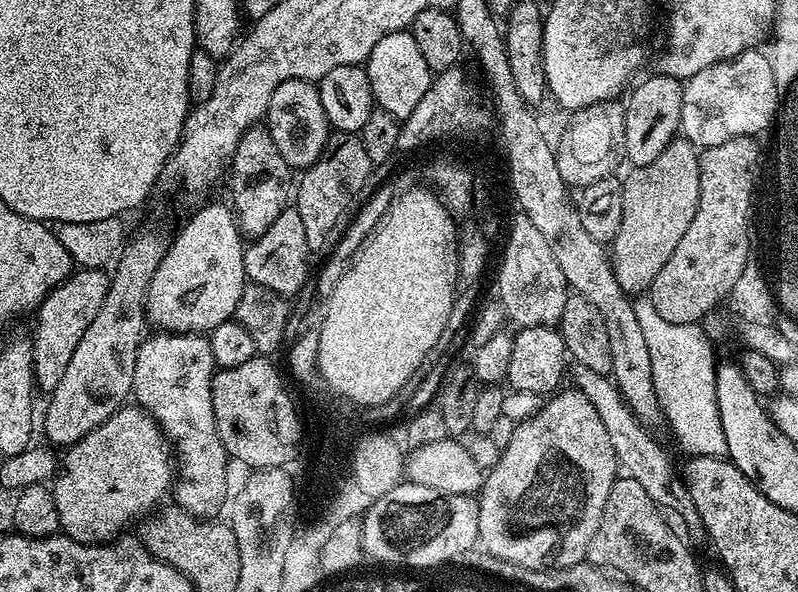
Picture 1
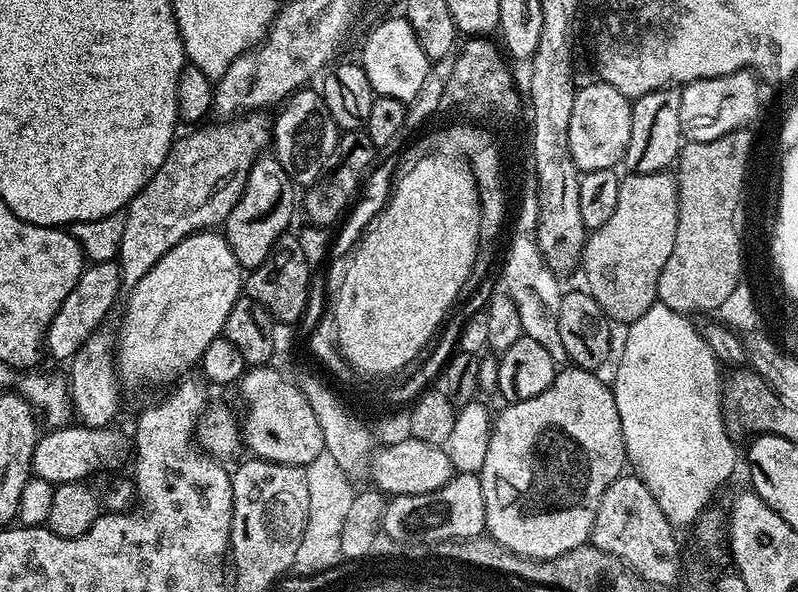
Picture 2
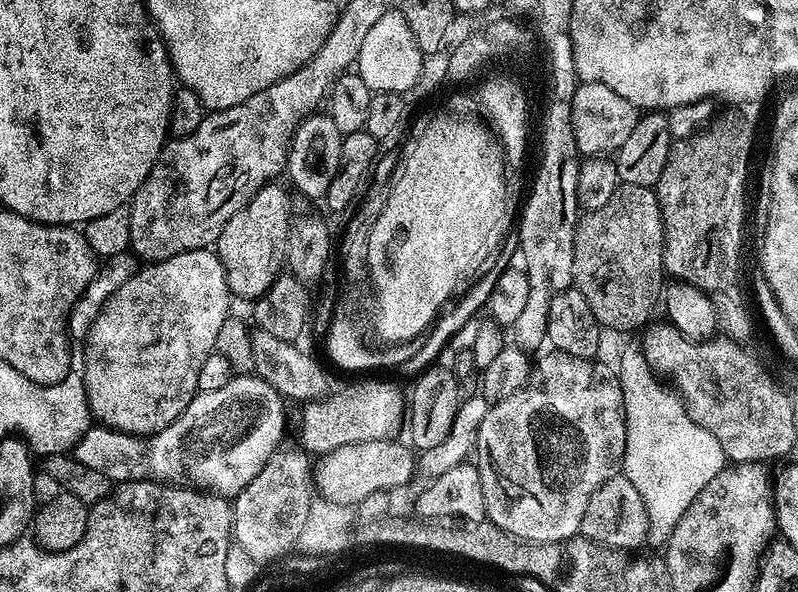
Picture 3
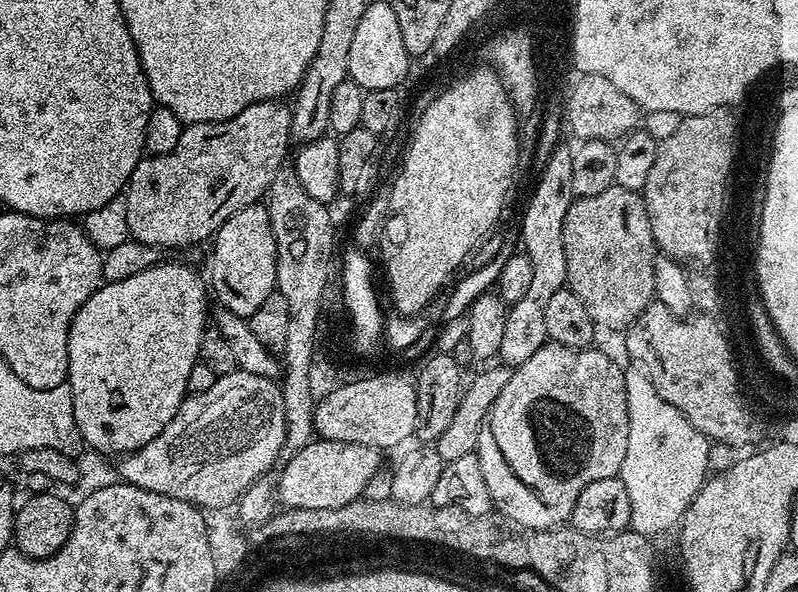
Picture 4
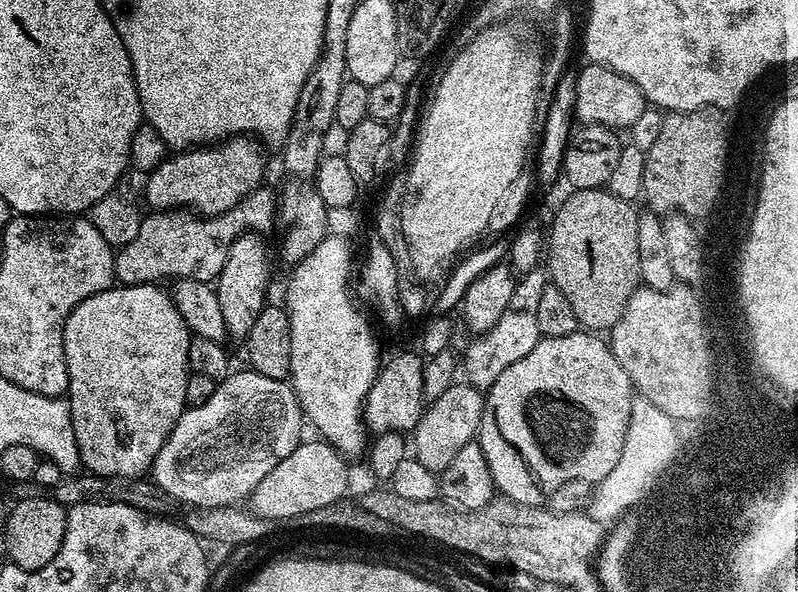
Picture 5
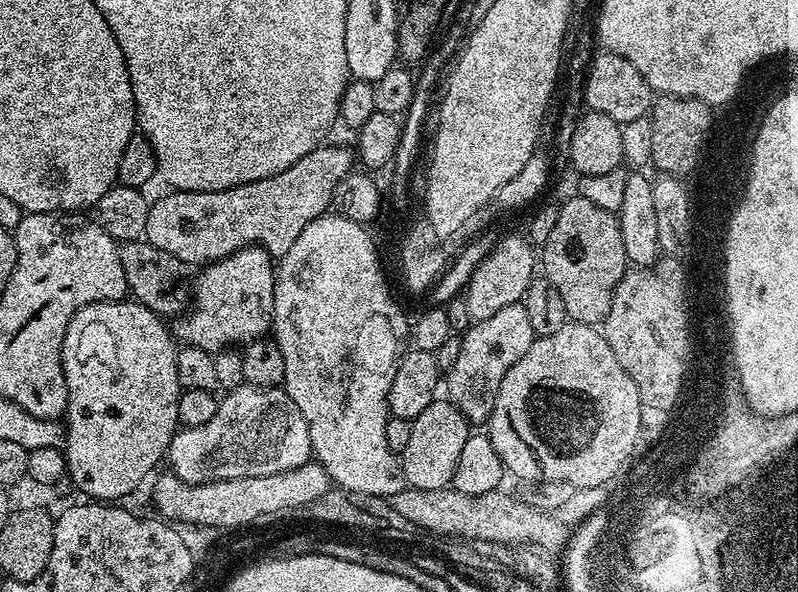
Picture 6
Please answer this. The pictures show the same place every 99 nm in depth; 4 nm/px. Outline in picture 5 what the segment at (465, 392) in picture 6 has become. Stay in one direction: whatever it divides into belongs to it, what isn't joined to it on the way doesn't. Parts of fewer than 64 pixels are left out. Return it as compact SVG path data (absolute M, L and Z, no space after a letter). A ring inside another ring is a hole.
M535 270L521 275L516 282L516 293L510 298L510 306L502 318L498 318L498 326L486 332L479 333L472 344L462 354L462 372L466 375L467 383L473 387L487 390L513 362L518 358L526 358L530 350L542 338L538 330L538 298L542 298L542 290L550 282L547 271Z

